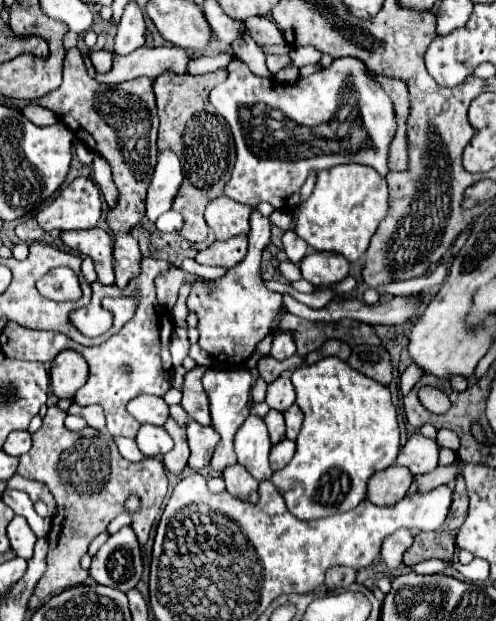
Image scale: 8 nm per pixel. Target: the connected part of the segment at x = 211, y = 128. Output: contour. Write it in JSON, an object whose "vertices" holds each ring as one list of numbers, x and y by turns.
{"vertices":[[217,69,213,73,203,75,175,75,163,73,153,81,157,109,161,119,159,149,171,149,183,167,183,185,179,187,173,209,179,211,185,219,183,229,179,231,183,239,189,243,203,243,207,239,207,223,203,219,203,211,209,201,223,195,223,187,231,177,231,169,235,163,235,143,227,121,213,109,209,103,211,89,227,79,227,69]]}

